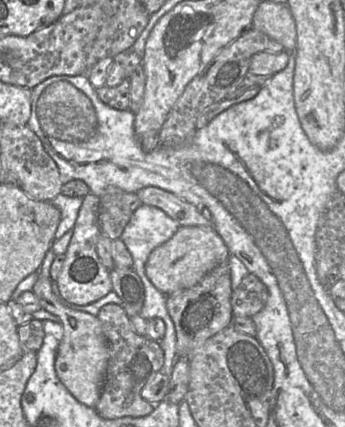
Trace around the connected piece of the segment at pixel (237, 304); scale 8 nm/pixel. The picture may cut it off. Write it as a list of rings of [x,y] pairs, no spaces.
[[[253,274],[246,275],[231,295],[233,317],[252,317],[263,309],[267,298],[268,291],[262,281]]]

